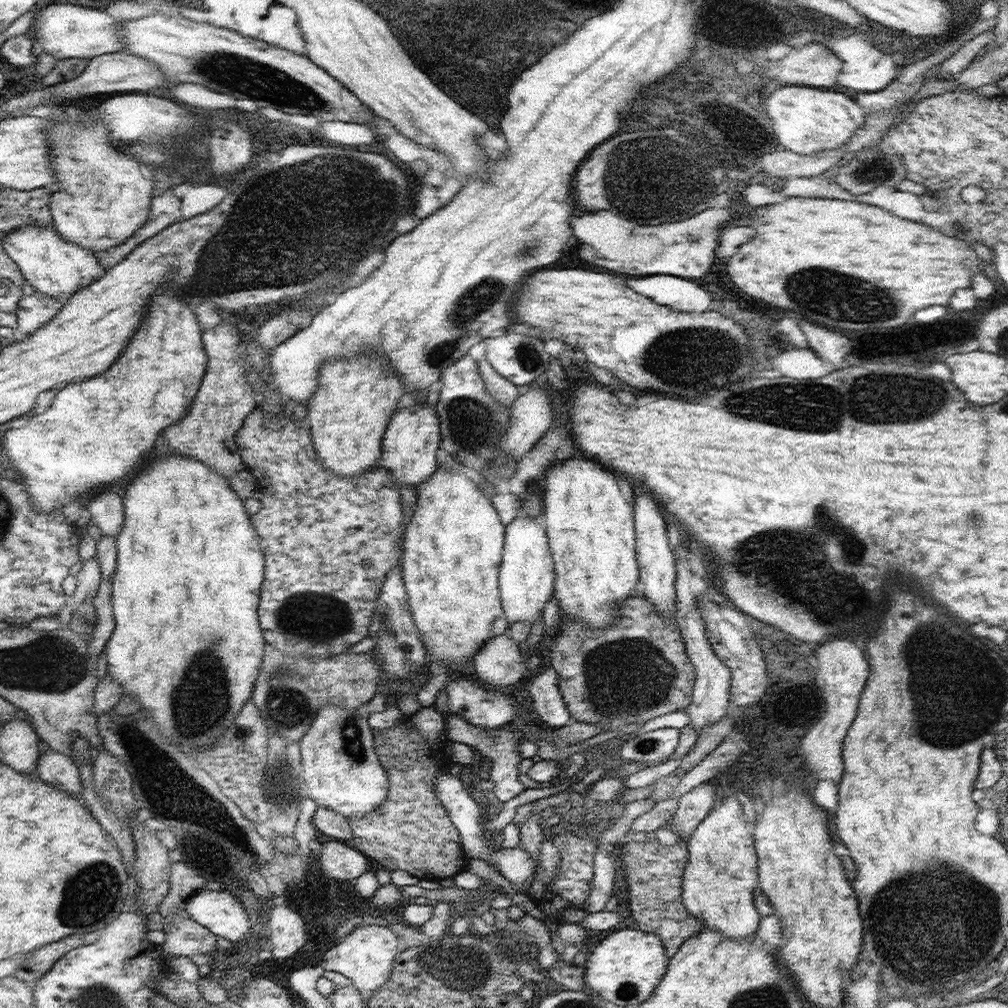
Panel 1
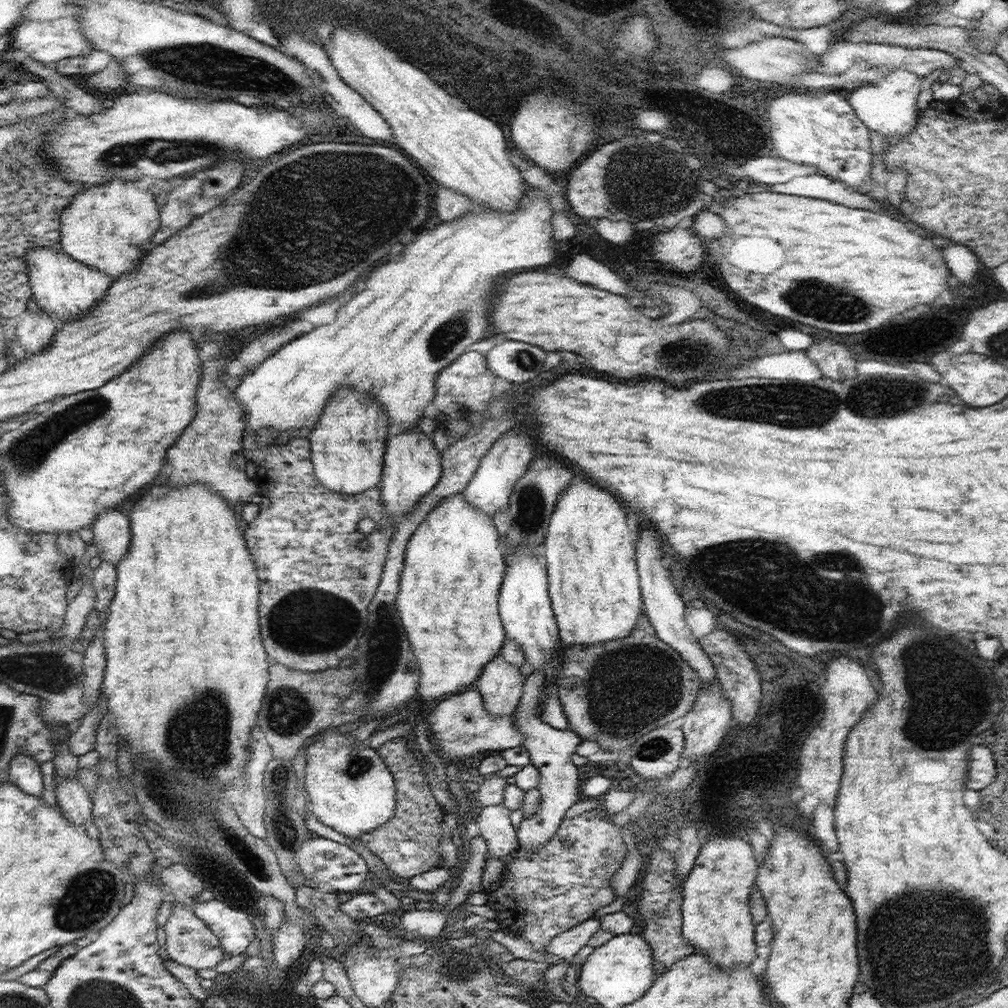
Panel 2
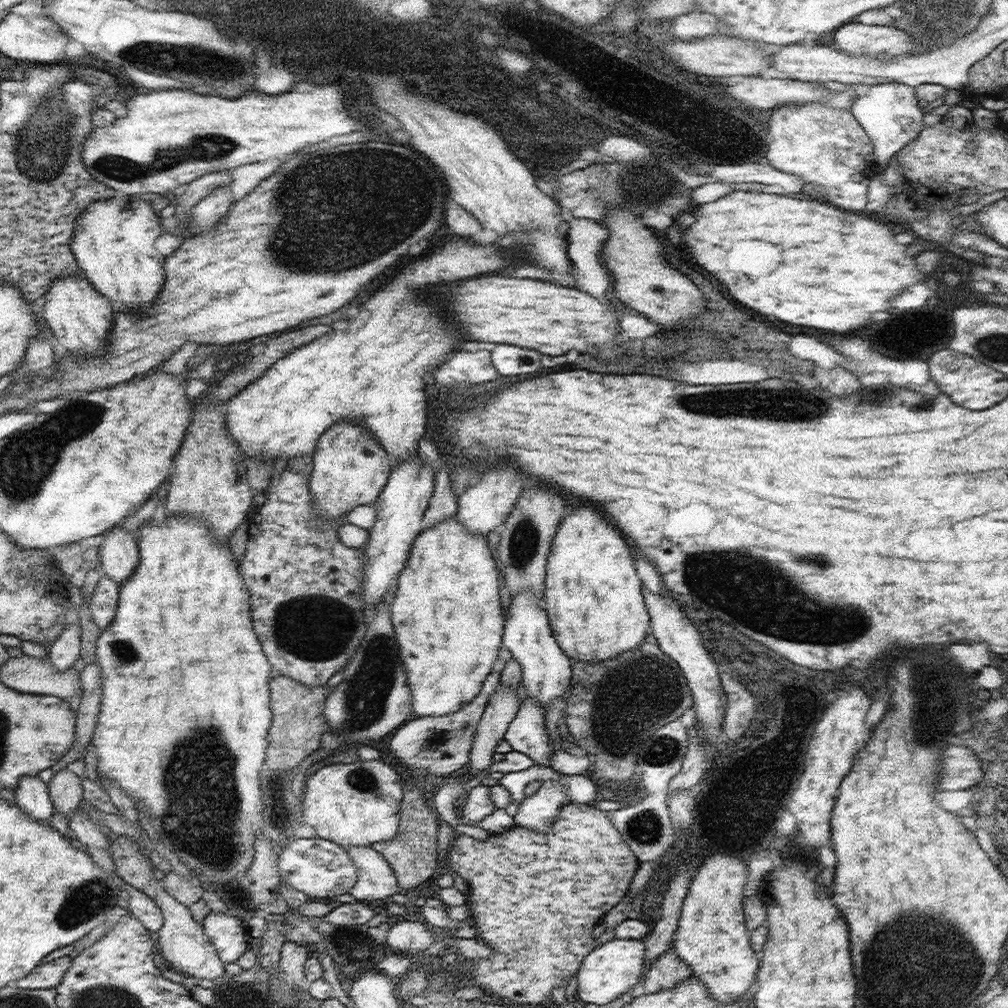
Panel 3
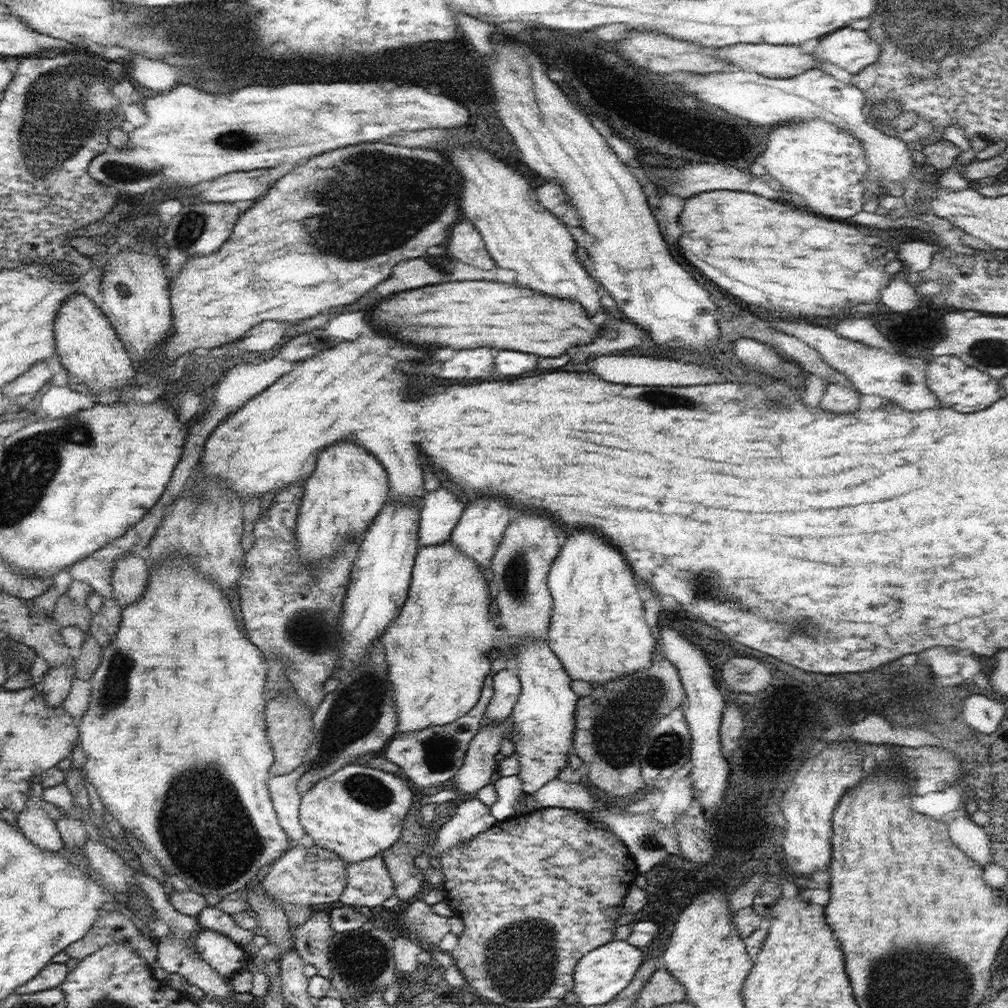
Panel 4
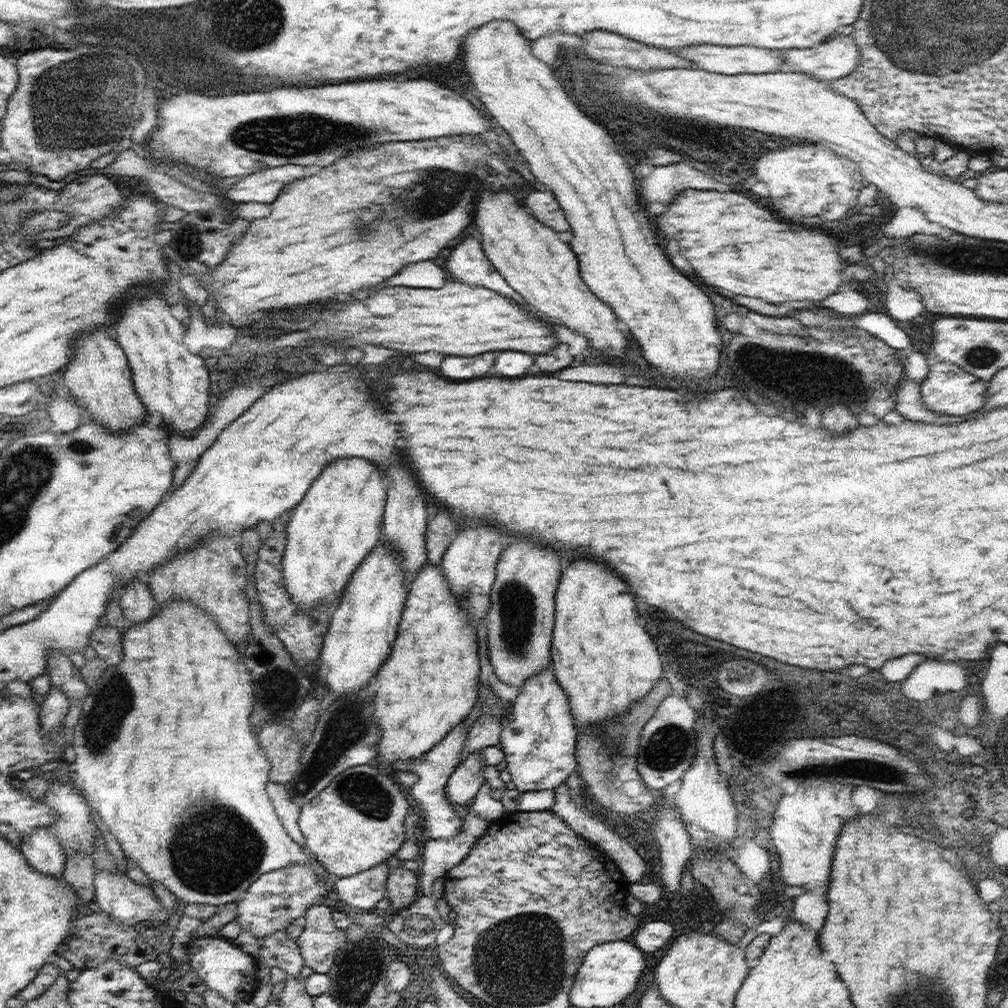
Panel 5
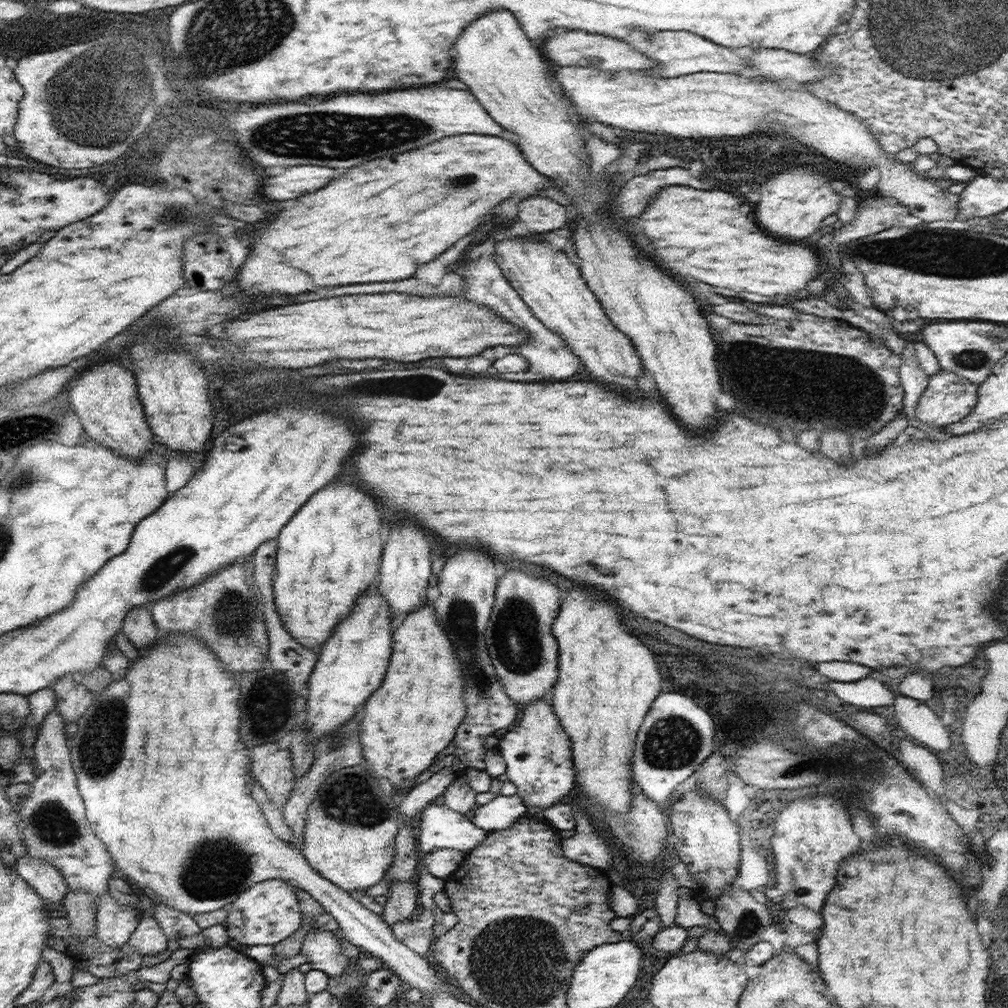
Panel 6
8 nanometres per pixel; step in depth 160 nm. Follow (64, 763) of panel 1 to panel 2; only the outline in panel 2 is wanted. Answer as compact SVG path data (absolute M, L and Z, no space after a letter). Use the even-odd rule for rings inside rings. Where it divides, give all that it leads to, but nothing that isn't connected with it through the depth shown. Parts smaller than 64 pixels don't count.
M56 778L57 805L64 816L74 824L85 828L93 816L93 800L90 792L76 778Z

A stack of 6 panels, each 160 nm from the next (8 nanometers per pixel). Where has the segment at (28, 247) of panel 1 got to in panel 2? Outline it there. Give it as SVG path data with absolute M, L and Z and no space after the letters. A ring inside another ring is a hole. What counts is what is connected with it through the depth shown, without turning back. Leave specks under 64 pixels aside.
M37 246L25 253L25 264L29 274L32 298L41 310L55 322L60 330L69 320L76 320L80 314L88 314L105 297L113 281L83 262L78 262L66 251L54 252L47 246Z

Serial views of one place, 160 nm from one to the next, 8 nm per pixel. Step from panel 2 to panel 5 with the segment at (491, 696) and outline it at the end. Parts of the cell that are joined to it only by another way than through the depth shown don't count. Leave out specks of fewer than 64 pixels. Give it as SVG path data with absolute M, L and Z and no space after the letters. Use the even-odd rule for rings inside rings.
M482 750L471 752L451 774L445 786L447 798L454 804L468 804L478 794L484 779L486 762Z

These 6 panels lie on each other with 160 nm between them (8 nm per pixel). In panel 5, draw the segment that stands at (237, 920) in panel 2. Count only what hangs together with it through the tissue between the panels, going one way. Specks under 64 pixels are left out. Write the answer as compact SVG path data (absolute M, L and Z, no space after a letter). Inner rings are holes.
M221 936L198 937L190 940L186 947L190 958L190 965L198 978L210 990L215 990L228 1002L235 1003L239 1000L251 998L250 990L257 984L256 968L258 960L254 956L244 953L240 947Z

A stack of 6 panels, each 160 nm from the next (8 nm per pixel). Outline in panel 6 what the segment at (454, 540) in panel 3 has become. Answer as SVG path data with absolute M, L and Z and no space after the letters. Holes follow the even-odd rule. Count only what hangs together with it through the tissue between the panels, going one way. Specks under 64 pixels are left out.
M427 601L406 616L404 623L392 635L392 652L388 672L382 686L368 698L360 724L360 744L366 762L376 778L388 778L394 788L409 790L418 774L430 768L436 755L453 742L459 724L466 716L464 681L461 664L448 636L436 617L433 602Z

